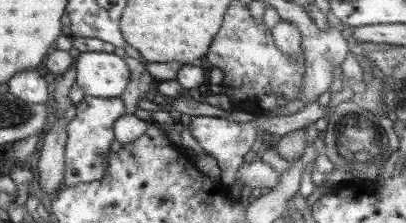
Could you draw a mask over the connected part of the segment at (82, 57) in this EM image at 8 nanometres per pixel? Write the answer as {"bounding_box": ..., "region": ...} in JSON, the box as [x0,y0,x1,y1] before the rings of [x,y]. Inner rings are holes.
{"bounding_box":[75,53,132,98],"region":[[[75,53],[77,85],[84,95],[101,98],[120,97],[129,87],[132,73],[125,58],[114,53]]]}

